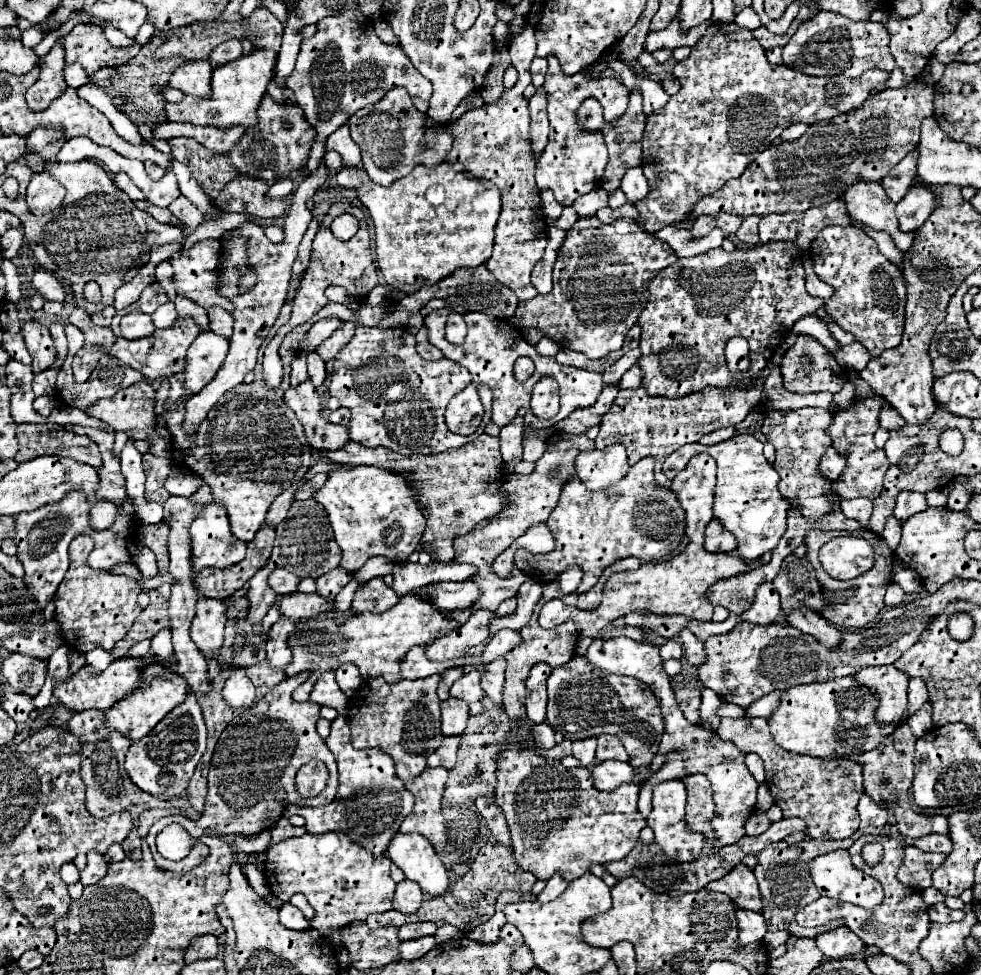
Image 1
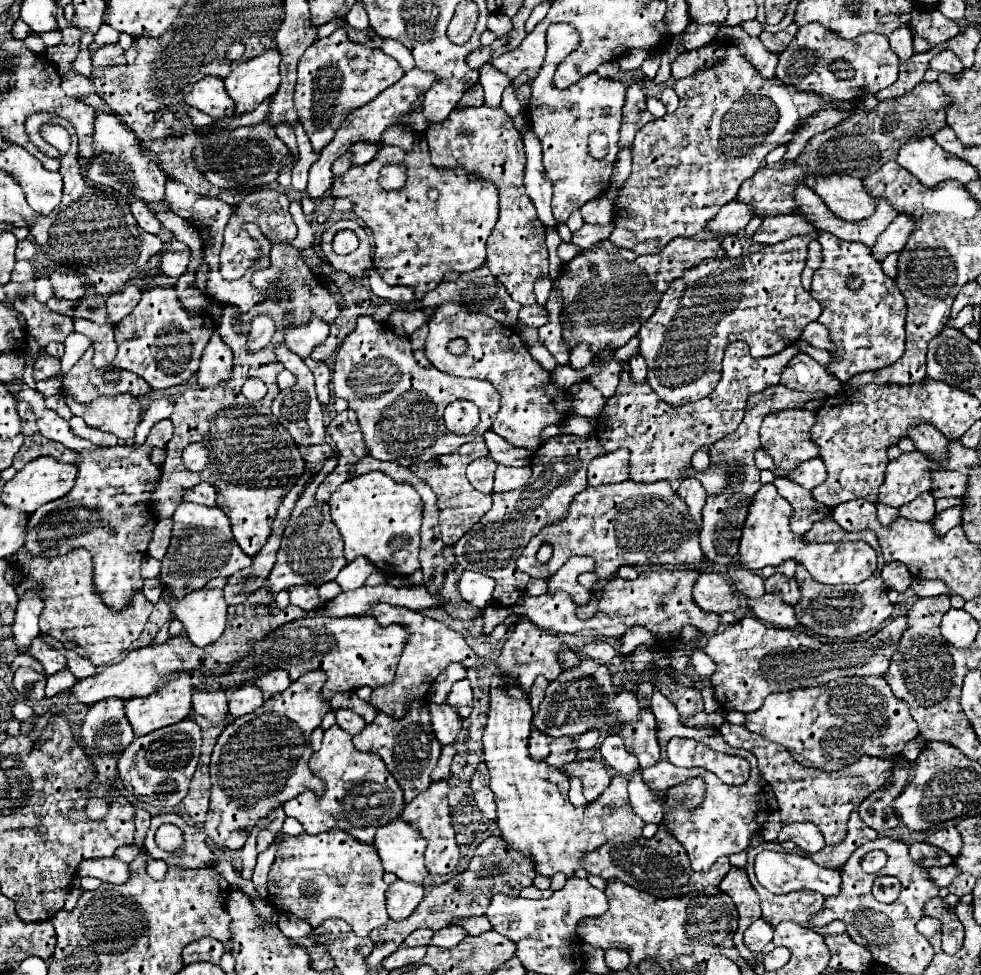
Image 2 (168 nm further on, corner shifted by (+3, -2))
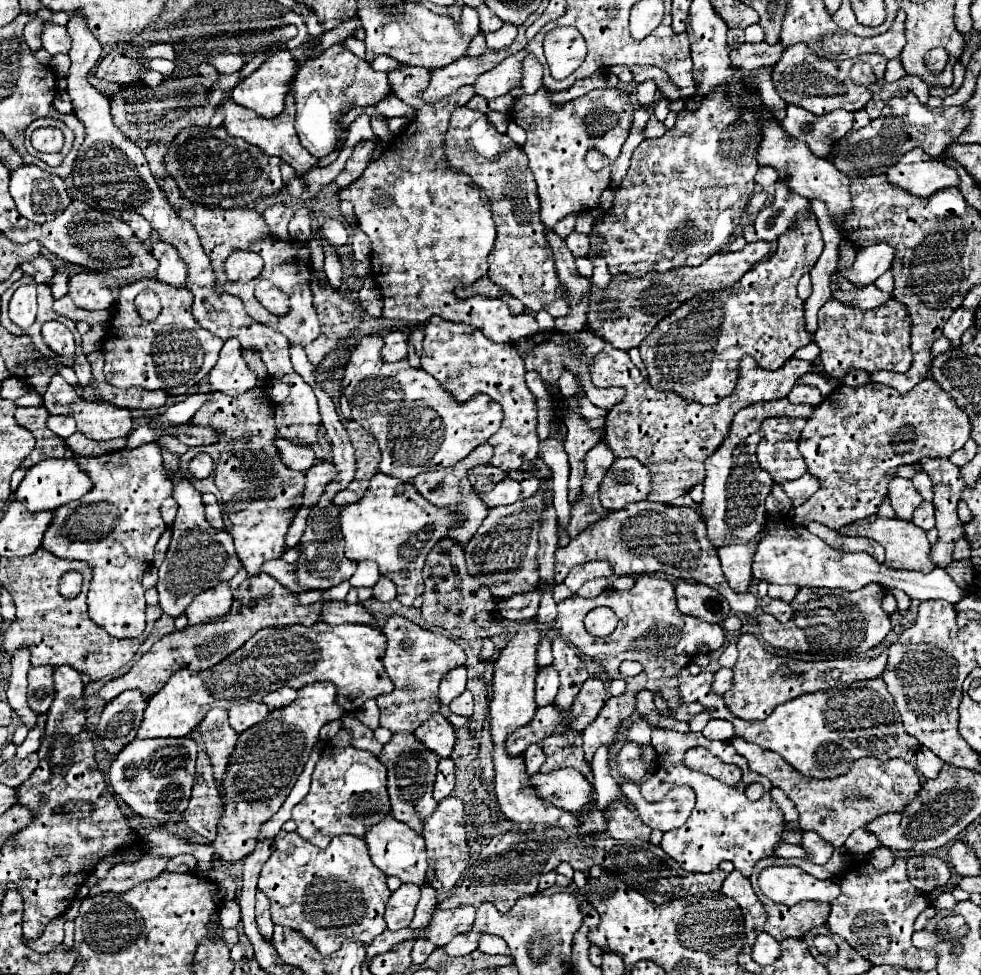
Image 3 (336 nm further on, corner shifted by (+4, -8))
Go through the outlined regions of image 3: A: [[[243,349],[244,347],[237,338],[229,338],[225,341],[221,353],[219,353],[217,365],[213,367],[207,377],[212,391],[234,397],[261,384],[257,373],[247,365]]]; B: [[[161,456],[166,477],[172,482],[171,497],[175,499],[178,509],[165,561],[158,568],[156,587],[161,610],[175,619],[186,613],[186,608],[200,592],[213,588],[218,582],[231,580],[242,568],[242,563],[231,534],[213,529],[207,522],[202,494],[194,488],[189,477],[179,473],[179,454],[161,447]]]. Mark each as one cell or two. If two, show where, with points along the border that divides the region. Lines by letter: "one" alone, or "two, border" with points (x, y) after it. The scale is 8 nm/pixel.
A: one
B: one

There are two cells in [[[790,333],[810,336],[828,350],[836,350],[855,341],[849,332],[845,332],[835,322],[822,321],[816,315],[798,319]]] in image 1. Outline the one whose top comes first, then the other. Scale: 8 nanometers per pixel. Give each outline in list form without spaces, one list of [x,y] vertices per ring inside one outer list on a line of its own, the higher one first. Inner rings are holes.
[[[809,315],[798,319],[790,330],[791,334],[807,335],[810,338],[820,342],[828,350],[836,350],[840,348],[836,342],[833,341],[833,335],[828,330],[828,326],[824,321],[820,320],[816,315]]]
[[[824,321],[824,323],[828,326],[829,332],[833,335],[833,341],[836,342],[838,346],[846,346],[855,341],[855,338],[853,338],[849,332],[845,332],[845,330],[840,328],[835,322]]]

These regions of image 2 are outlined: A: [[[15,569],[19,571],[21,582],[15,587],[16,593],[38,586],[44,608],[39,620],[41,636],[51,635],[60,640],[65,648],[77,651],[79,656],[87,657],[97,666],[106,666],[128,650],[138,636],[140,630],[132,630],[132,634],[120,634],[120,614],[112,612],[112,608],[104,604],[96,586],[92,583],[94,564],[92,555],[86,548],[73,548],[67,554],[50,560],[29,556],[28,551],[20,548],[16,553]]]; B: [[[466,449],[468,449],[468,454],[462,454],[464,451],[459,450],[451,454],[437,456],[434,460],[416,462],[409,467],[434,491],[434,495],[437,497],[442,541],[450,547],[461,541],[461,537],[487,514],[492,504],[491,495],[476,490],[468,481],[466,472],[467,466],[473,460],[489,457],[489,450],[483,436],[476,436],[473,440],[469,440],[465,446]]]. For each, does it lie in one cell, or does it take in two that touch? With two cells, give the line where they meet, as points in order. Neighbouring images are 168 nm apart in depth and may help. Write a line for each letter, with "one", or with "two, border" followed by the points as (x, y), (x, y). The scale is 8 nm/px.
A: one
B: one

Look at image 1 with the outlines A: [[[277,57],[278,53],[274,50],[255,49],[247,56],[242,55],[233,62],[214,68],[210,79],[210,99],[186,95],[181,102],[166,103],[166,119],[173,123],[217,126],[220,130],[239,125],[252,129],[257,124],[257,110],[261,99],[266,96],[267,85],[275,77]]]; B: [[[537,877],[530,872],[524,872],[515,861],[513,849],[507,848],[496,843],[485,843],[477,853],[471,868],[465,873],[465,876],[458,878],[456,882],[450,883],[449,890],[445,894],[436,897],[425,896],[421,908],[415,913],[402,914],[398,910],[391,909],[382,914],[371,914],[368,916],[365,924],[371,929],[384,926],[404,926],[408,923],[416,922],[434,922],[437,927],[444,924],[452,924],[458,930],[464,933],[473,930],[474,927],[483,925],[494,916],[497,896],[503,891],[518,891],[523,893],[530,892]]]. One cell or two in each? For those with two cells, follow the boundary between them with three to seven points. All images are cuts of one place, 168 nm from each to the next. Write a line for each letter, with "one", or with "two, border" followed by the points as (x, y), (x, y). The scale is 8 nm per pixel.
A: one
B: one

